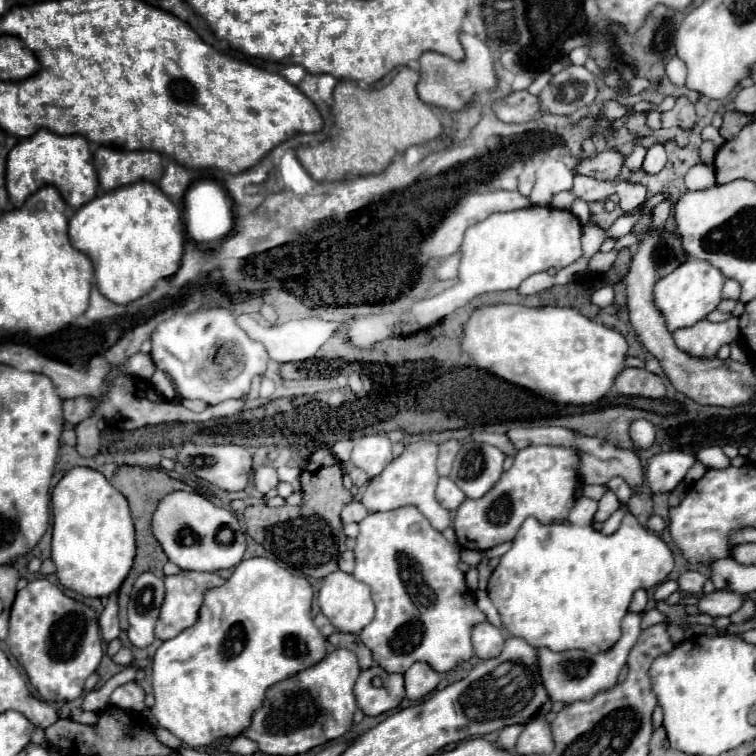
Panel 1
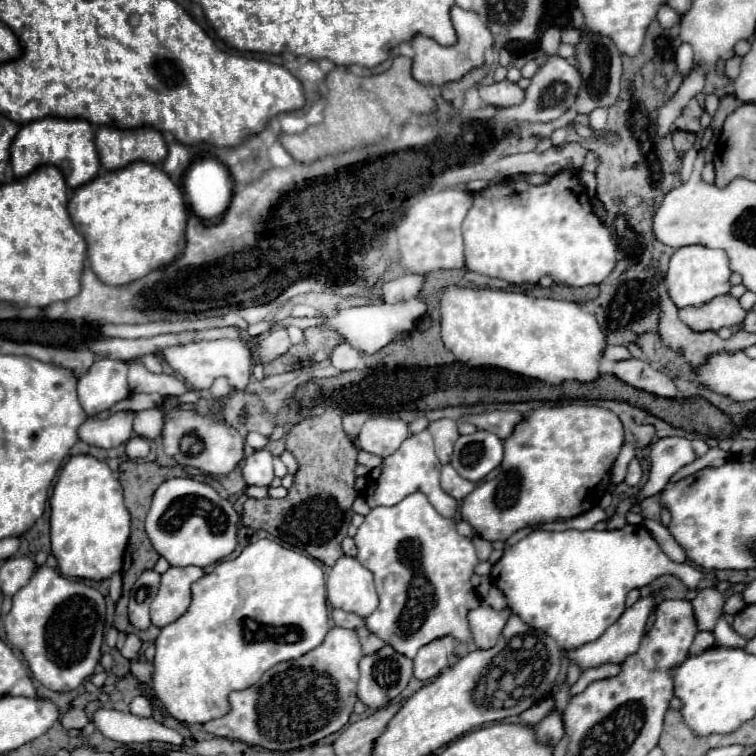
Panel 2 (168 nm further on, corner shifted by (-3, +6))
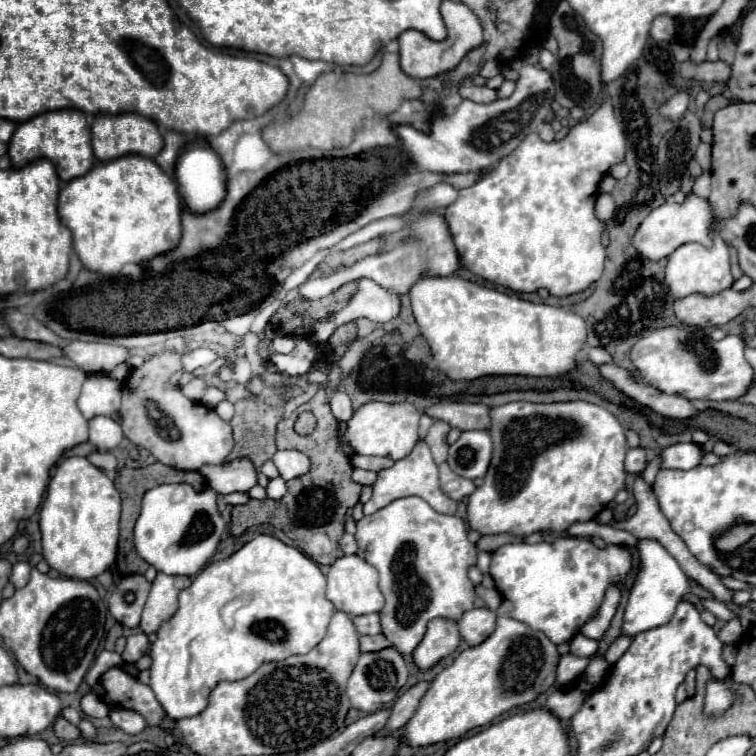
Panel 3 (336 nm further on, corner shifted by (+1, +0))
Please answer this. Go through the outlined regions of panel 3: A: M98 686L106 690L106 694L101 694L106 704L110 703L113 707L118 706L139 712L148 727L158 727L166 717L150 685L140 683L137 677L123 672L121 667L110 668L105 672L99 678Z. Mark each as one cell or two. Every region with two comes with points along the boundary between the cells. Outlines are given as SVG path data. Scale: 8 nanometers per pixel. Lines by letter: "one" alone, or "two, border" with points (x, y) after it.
A: one

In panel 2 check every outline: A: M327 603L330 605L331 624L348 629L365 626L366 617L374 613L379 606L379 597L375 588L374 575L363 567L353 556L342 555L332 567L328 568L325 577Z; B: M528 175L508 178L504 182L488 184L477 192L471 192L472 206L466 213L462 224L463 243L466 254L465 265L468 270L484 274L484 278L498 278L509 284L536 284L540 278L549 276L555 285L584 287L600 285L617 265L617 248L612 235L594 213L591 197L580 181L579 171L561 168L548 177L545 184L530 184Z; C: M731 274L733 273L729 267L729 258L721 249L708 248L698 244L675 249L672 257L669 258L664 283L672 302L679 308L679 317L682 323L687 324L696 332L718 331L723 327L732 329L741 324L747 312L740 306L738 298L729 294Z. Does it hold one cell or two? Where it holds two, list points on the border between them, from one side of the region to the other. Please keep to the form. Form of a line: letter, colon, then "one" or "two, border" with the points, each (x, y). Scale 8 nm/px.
A: two, border (330, 610), (338, 608), (353, 611), (364, 619)
B: one
C: two, border (728, 293), (716, 295), (696, 306), (685, 306), (679, 309)

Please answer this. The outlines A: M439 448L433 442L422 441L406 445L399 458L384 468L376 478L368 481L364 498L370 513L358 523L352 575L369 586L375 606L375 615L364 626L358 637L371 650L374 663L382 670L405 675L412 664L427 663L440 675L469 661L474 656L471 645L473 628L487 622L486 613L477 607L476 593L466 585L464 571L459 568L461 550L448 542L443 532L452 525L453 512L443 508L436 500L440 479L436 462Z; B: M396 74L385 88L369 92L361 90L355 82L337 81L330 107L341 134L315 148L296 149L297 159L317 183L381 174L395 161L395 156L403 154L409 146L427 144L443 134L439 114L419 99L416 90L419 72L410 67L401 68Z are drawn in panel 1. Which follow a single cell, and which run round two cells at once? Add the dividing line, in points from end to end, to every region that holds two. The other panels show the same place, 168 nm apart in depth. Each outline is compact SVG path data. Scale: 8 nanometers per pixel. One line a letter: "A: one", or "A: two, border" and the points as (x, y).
A: two, border (370, 512), (394, 509), (403, 505), (413, 505), (434, 529), (442, 533)
B: one

